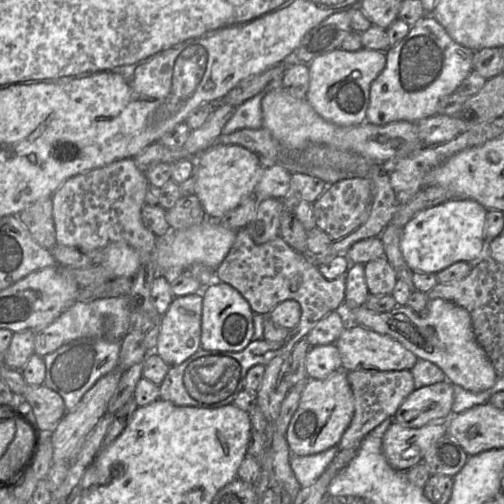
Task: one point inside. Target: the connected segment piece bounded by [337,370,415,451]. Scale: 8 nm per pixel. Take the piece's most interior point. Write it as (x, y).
(377, 395)

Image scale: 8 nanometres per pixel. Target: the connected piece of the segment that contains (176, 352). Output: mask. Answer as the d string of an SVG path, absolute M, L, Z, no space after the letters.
M202 291L178 296L160 319L154 352L169 366L183 363L201 349Z

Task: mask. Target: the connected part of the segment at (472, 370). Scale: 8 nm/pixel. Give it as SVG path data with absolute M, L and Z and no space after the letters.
M435 298L429 299L426 306L419 311L414 311L406 305L397 305L391 311L384 313L374 312L365 305L346 310L348 313L346 324L348 321L352 321L354 324L358 324L382 335L387 335L396 339L418 359L428 360L441 368L446 374L447 380L455 385L459 385L468 391L478 393L490 389L496 383L497 376L493 364L485 350L476 341L471 316L463 307L445 299Z

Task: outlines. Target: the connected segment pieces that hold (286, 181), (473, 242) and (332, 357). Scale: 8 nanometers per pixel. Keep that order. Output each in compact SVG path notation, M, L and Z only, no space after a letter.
M265 163L256 187L256 197L283 199L291 192L291 173L281 163Z
M451 199L420 211L402 229L400 249L405 262L413 271L438 273L455 262L484 256L487 212L471 199Z
M336 344L311 347L306 355L305 368L307 378L325 379L342 369L340 352Z

